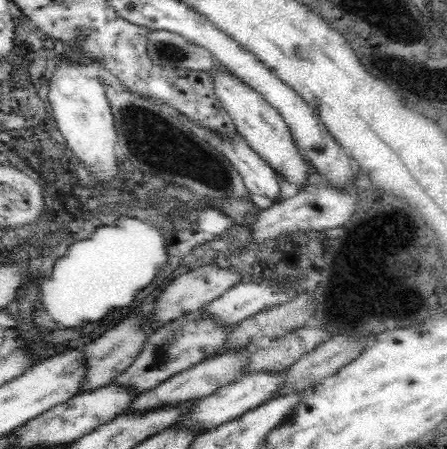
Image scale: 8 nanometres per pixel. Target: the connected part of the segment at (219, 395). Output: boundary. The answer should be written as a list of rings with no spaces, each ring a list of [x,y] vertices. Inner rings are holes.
[[[285,370],[279,372],[247,372],[243,373],[239,379],[227,386],[213,391],[211,394],[204,396],[197,400],[196,405],[192,411],[183,417],[176,426],[188,426],[194,430],[209,430],[221,426],[224,422],[233,420],[263,403],[266,403],[271,396],[275,396],[276,392],[282,387],[284,383]]]

